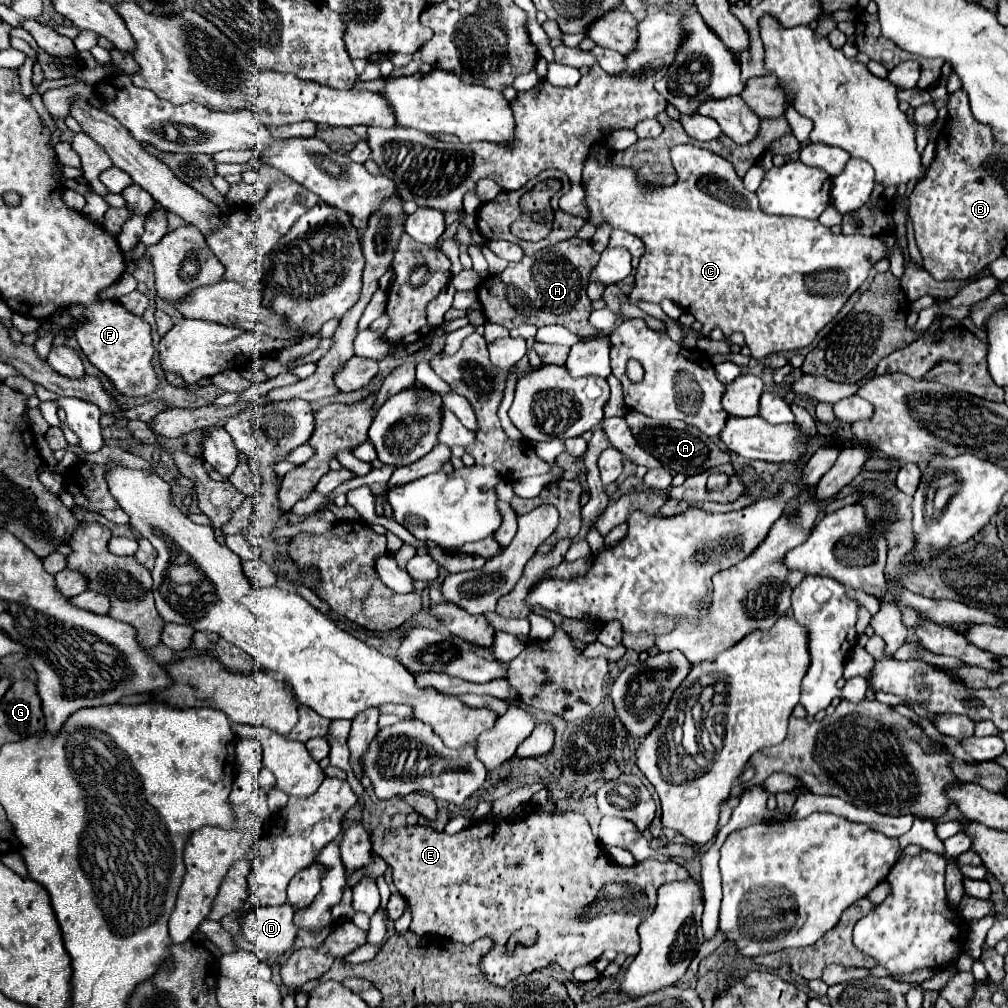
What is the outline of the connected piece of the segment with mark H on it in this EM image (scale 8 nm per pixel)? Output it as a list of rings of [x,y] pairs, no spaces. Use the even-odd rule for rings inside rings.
[[[570,238],[534,256],[524,256],[518,262],[510,262],[502,274],[488,276],[480,282],[480,306],[490,322],[502,324],[508,330],[520,324],[534,324],[536,328],[560,324],[582,338],[598,336],[600,330],[588,322],[592,314],[592,300],[586,294],[588,276],[598,258],[600,254],[592,248],[592,244],[580,238]]]

